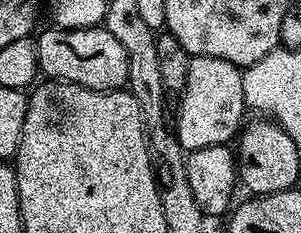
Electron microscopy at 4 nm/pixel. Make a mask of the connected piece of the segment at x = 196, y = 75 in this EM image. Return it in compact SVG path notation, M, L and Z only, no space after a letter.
M192 56L187 69L187 85L179 96L179 102L181 108L177 111L175 130L186 153L207 149L211 145L223 147L232 144L242 130L244 115L247 115L242 68L219 57Z

